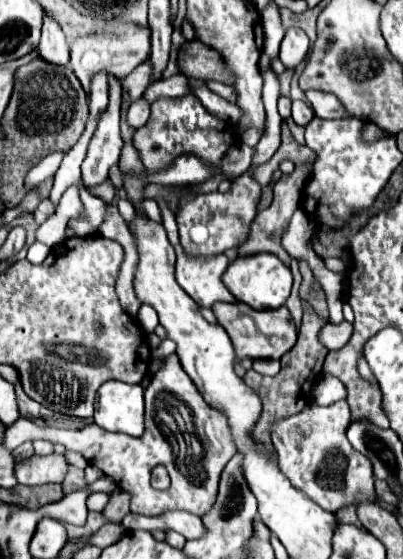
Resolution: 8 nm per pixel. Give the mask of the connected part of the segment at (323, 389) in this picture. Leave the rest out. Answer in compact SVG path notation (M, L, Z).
M320 375L320 379L314 383L312 399L320 407L328 407L328 405L332 405L344 397L346 397L344 385L340 383L340 379L336 379L332 375Z

